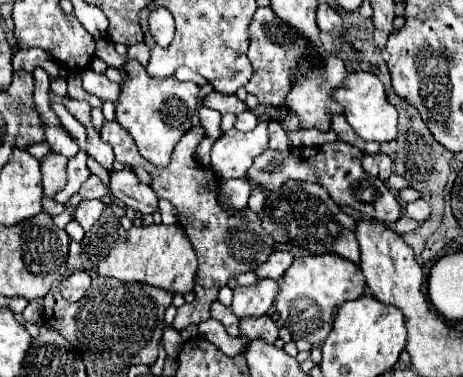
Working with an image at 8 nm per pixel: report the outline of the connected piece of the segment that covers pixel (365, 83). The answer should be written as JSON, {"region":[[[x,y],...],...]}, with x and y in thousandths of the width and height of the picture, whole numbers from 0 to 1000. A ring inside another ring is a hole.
{"region":[[[788,188],[749,194],[737,231],[728,231],[715,247],[715,263],[741,284],[741,300],[745,300],[754,332],[788,374],[832,379],[832,374],[849,374],[857,363],[857,300],[853,300],[853,284],[840,279],[827,220],[806,194],[788,194]]]}

